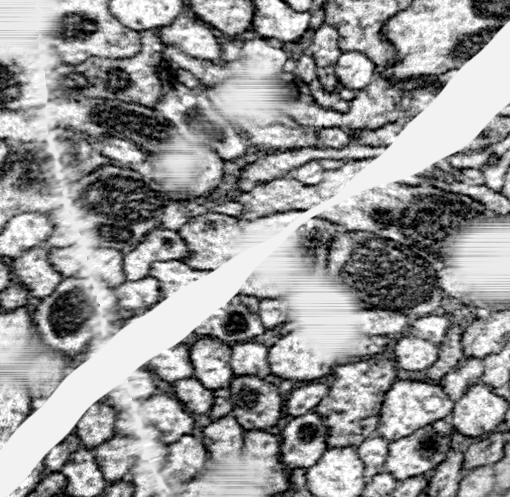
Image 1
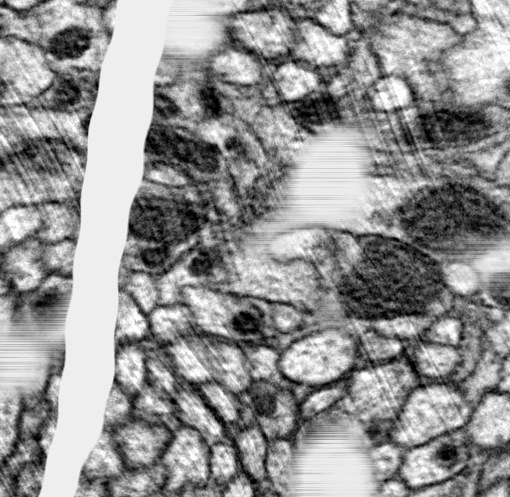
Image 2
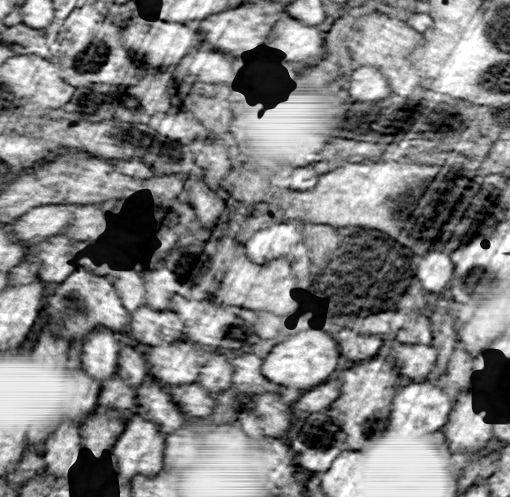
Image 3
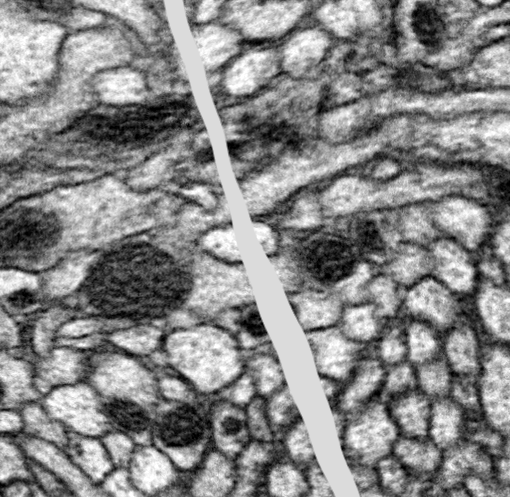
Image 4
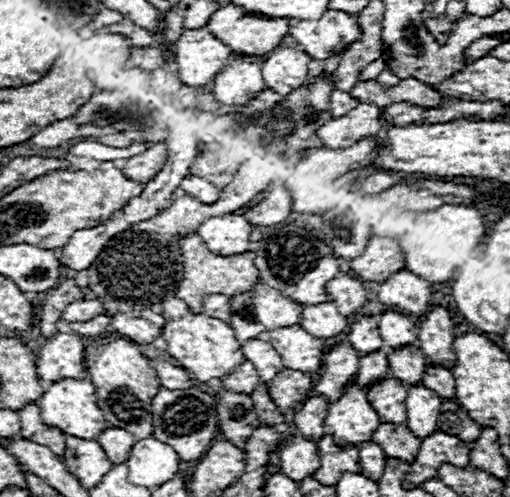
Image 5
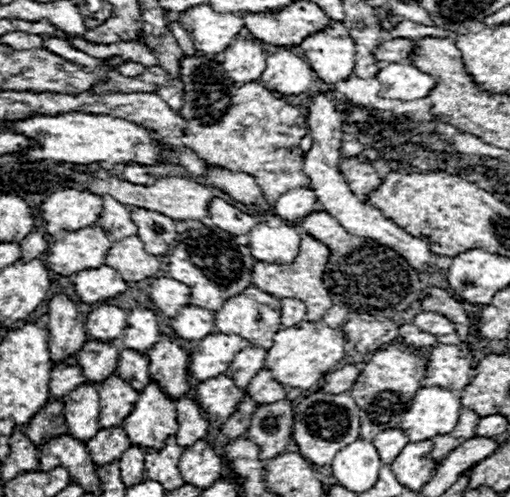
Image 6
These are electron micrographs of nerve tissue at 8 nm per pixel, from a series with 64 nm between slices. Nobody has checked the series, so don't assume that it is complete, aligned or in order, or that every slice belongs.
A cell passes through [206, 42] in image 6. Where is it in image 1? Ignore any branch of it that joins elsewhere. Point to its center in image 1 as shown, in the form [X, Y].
[144, 9]

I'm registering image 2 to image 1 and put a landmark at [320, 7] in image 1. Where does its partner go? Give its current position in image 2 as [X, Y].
[358, 32]

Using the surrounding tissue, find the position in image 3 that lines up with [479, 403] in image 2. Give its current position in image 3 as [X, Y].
[456, 402]

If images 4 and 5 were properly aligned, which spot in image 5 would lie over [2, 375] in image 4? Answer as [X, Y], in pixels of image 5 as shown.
[5, 365]

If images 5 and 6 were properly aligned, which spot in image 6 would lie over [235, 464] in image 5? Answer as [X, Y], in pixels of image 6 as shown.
[270, 473]

